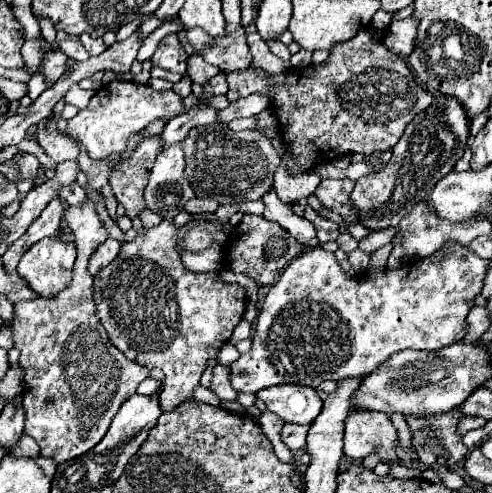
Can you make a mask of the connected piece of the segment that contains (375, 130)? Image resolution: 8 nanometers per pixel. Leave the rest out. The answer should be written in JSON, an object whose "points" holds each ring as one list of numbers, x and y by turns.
{"points":[[364,29,352,37,352,41,346,41,344,45,336,45,336,49,330,49,330,57,320,65,308,65,304,69,292,69,286,75,268,75,260,69,248,69,248,71,232,71,226,75,228,81,228,99,236,101,238,97,248,97,252,93,268,93,272,97,272,107,280,123,284,145,290,153,298,157,298,167,290,173,302,173,309,171,317,163,334,161,338,157,350,155,350,153,362,153,362,155,374,155,378,151,390,151,396,141,402,137,406,125,412,121,414,115,422,113,430,103,432,95,426,93,412,77,406,59,390,51,384,43,372,39,372,31]]}

